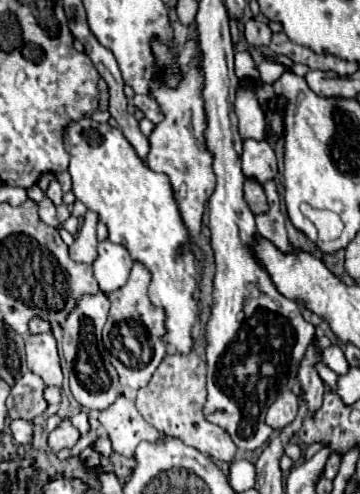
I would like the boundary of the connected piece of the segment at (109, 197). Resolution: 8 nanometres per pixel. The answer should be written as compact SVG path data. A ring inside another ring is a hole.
M89 115L69 123L63 131L63 139L71 155L69 173L75 197L107 225L109 241L123 245L135 261L141 261L153 273L149 297L153 305L167 313L165 341L179 353L189 353L193 349L191 331L199 311L195 303L199 271L195 263L195 245L189 243L169 179L139 161L135 149L127 145L119 129L109 123L97 123ZM183 243L187 243L187 251L183 257L177 257L177 247Z

